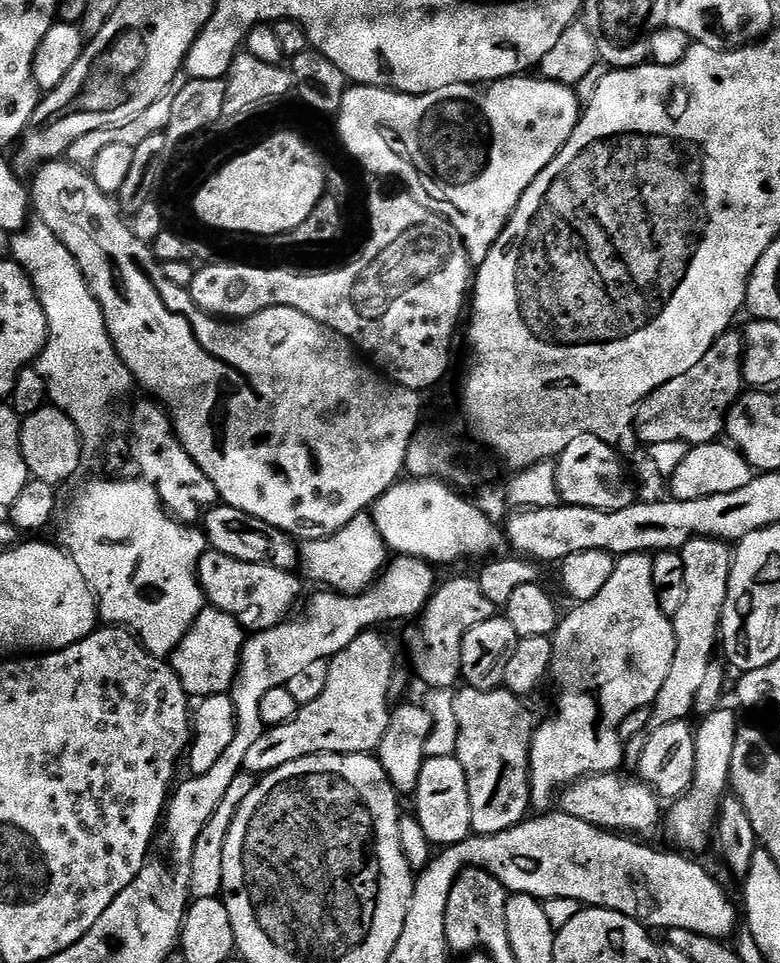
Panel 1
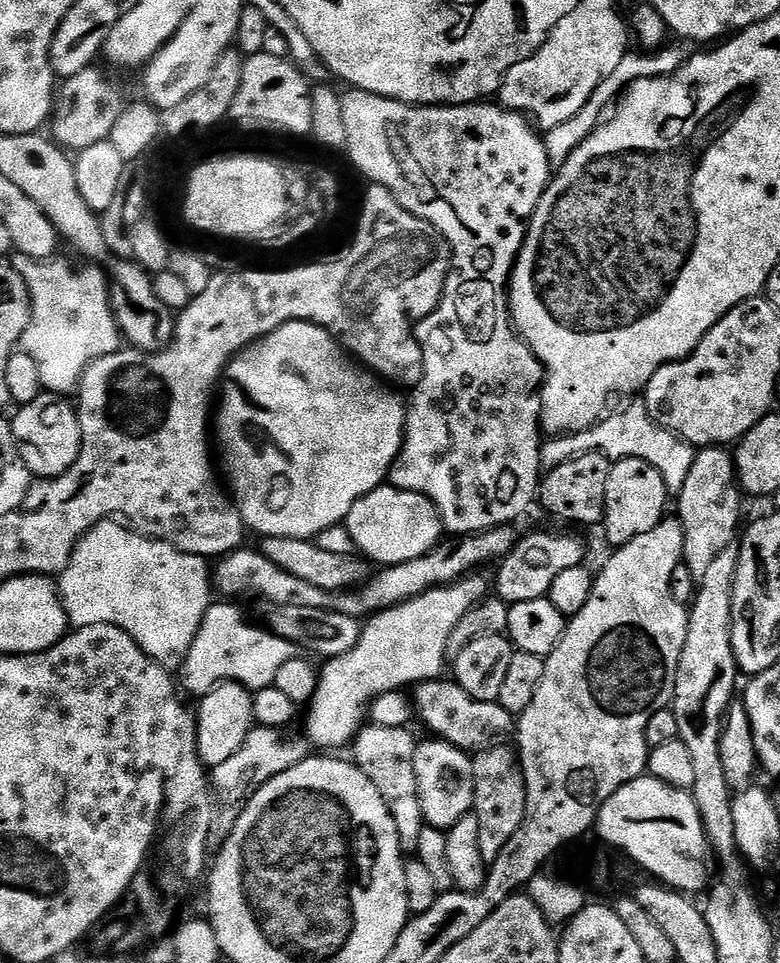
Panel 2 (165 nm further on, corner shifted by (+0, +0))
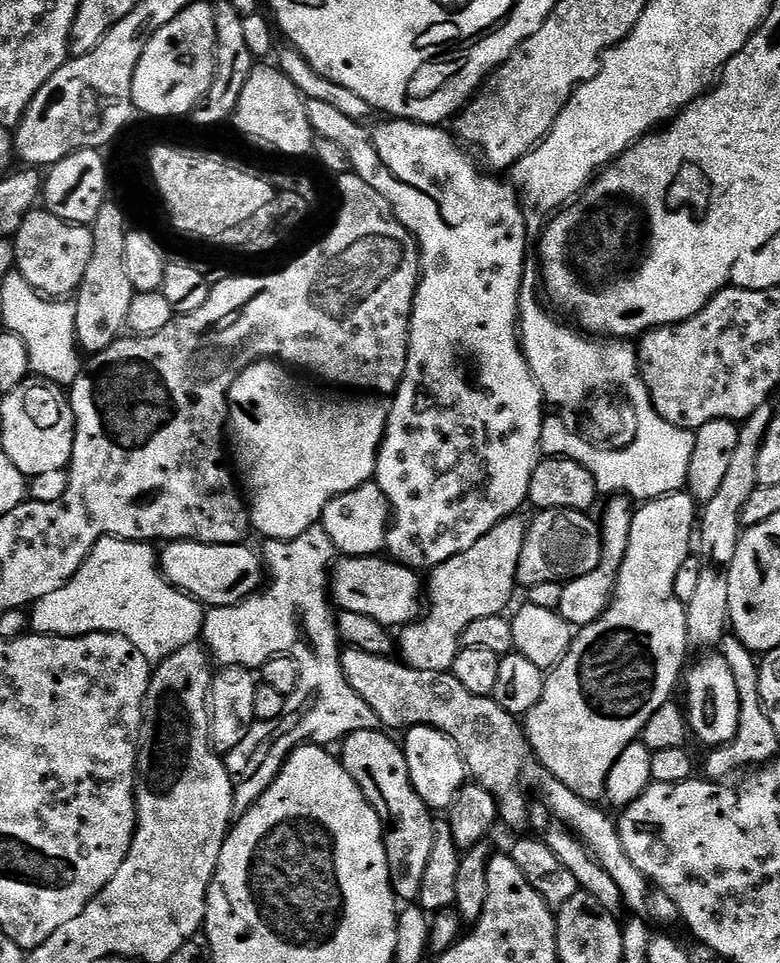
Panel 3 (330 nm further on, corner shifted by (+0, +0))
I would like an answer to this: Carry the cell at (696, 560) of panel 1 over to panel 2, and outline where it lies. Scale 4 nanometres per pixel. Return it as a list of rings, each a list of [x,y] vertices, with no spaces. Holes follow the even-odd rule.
[[[713,446],[699,449],[692,457],[690,474],[678,494],[678,519],[684,531],[684,559],[693,576],[706,574],[710,562],[729,547],[732,532],[740,522],[741,489],[736,479],[734,456],[727,447]]]

